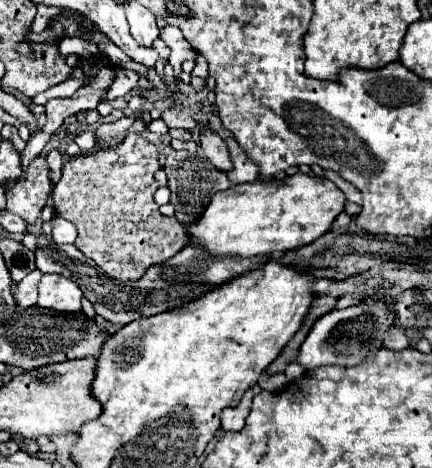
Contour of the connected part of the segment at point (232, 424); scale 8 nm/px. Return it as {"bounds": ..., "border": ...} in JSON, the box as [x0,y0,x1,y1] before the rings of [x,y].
{"bounds":[221,384,261,432],"border":[[[255,384],[255,386],[251,386],[251,388],[243,394],[239,406],[235,406],[235,408],[225,408],[225,410],[221,412],[221,428],[223,428],[223,430],[231,430],[231,432],[241,430],[243,424],[245,424],[245,418],[249,416],[251,400],[253,400],[253,396],[259,394],[259,392],[261,392],[261,388],[259,388],[259,384]]]}

